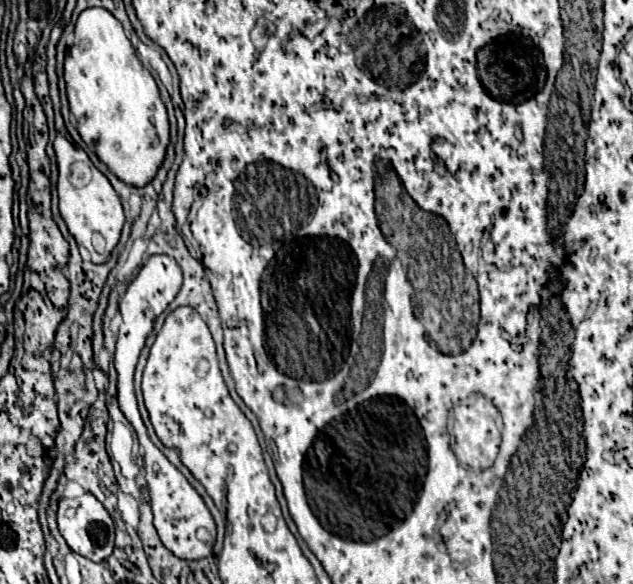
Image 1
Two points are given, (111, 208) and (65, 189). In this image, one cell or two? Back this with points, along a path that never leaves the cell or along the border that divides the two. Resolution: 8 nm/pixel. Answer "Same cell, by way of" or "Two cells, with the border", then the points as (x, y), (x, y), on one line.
Same cell, by way of (109, 208)

